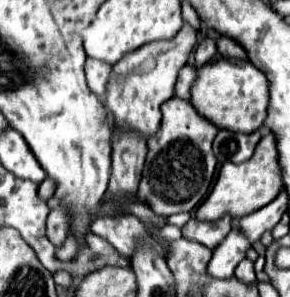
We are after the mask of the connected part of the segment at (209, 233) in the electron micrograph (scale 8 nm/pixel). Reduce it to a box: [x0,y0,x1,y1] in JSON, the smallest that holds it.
[182,214,232,250]

